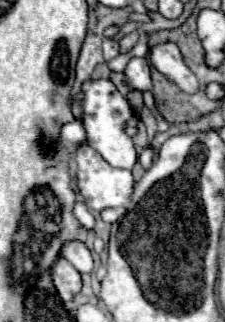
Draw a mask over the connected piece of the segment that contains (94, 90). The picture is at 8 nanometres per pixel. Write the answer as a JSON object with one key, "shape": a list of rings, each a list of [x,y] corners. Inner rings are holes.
{"shape":[[[98,78],[98,80],[86,80],[82,84],[82,122],[86,128],[86,142],[92,146],[96,152],[102,154],[102,158],[116,166],[116,168],[126,168],[132,170],[132,166],[138,162],[138,152],[134,148],[132,138],[126,134],[126,122],[128,118],[134,118],[136,110],[134,106],[118,92],[112,80],[108,78]]]}

